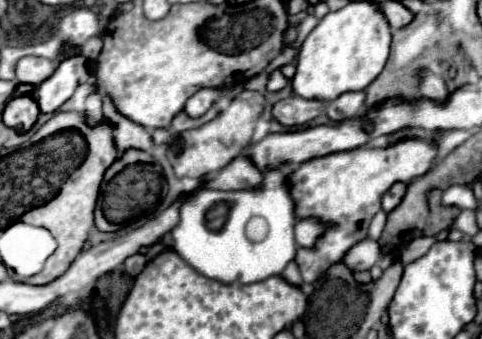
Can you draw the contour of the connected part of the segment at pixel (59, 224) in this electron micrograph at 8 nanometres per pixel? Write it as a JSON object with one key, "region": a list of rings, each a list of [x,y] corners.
{"region":[[[76,112],[55,114],[31,137],[31,143],[38,143],[38,141],[66,129],[78,129],[88,143],[88,151],[86,151],[84,163],[78,163],[74,167],[74,173],[68,175],[66,183],[62,183],[62,189],[58,191],[58,195],[54,199],[50,199],[48,203],[44,203],[40,207],[34,207],[34,209],[30,209],[22,215],[22,221],[30,223],[30,225],[46,227],[58,241],[58,249],[46,261],[46,269],[42,269],[36,277],[24,279],[26,283],[32,283],[32,285],[46,285],[46,283],[54,281],[56,277],[60,277],[70,267],[74,257],[80,253],[80,249],[82,249],[82,245],[88,237],[88,231],[94,225],[94,207],[96,207],[96,201],[98,201],[98,191],[100,191],[100,183],[104,179],[104,171],[120,155],[118,149],[114,149],[114,125],[110,121],[104,121],[104,123],[98,123],[98,125],[88,125],[86,117]]]}

